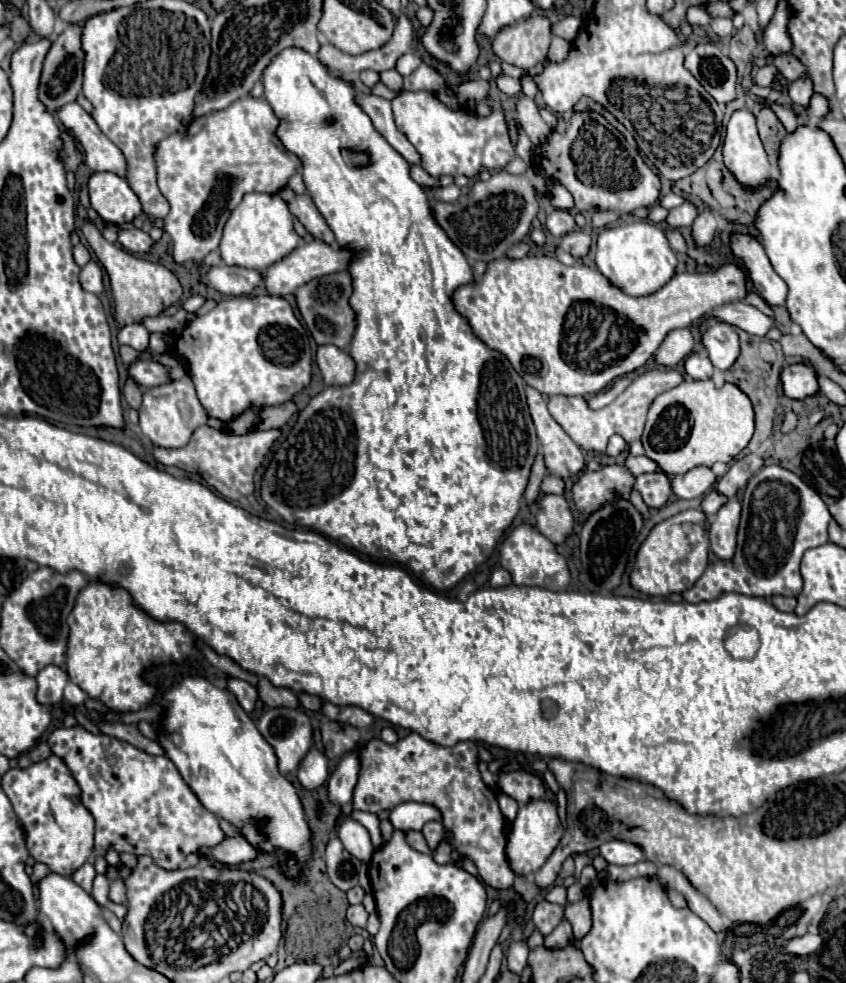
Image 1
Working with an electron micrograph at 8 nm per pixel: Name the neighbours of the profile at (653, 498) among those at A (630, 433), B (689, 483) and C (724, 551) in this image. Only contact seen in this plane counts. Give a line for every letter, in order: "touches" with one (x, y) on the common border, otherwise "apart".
A: apart
B: touches (671, 487)
C: apart

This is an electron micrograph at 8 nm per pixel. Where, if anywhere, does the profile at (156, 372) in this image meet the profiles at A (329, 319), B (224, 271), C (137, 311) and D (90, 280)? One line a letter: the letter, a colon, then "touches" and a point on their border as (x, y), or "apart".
A: apart
B: apart
C: apart
D: apart

